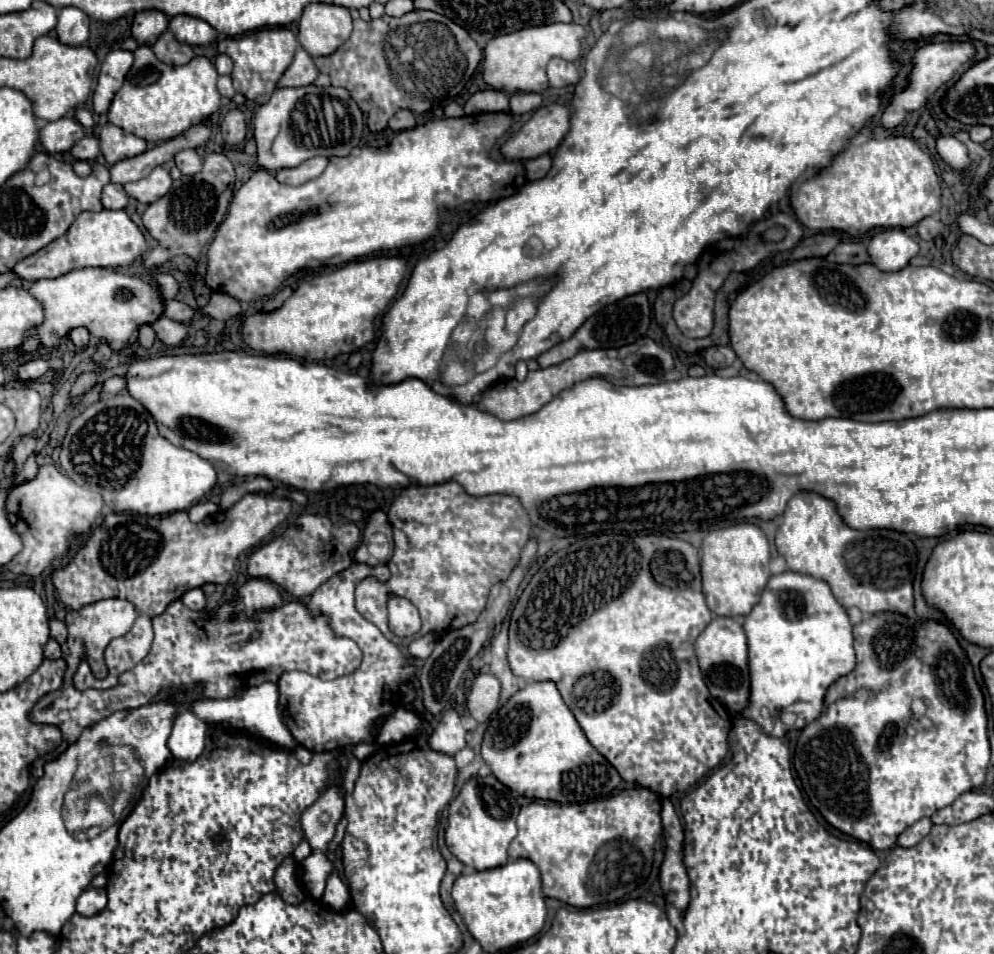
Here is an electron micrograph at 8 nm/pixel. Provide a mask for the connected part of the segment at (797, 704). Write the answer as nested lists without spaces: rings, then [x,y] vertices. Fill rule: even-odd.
[[[795,571],[773,575],[761,593],[761,601],[745,617],[743,629],[745,629],[747,645],[749,645],[751,693],[749,693],[749,705],[737,717],[755,721],[765,735],[783,737],[791,727],[795,727],[795,723],[805,721],[807,725],[815,721],[823,709],[825,689],[829,689],[829,685],[837,677],[841,677],[841,673],[849,673],[849,669],[855,669],[853,633],[851,633],[853,627],[849,623],[849,617],[845,609],[833,597],[829,585],[825,585],[825,581],[817,581],[815,577],[801,575]],[[763,707],[767,707],[773,715],[763,717],[761,715]],[[789,713],[795,713],[791,715],[795,717],[791,725],[785,723]]]

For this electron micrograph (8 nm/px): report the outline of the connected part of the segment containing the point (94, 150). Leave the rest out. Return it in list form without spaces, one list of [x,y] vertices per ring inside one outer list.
[[[83,137],[81,141],[73,143],[73,147],[69,149],[69,153],[77,161],[95,161],[99,157],[99,153],[101,153],[99,139],[97,137]]]

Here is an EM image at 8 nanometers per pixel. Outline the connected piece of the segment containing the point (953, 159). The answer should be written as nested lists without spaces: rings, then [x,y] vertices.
[[[939,137],[937,151],[943,157],[943,161],[955,169],[965,169],[969,165],[967,147],[963,143],[959,143],[955,137]]]

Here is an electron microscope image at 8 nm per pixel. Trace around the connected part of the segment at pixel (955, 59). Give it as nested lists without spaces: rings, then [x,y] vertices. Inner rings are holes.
[[[957,41],[929,43],[929,45],[921,47],[921,49],[917,49],[917,53],[913,55],[913,69],[911,69],[909,83],[907,83],[907,87],[901,93],[893,95],[889,105],[883,109],[883,115],[881,115],[881,121],[879,121],[881,127],[883,129],[893,129],[905,119],[907,113],[911,113],[915,109],[921,109],[925,105],[927,97],[935,89],[939,89],[943,83],[947,83],[955,75],[957,67],[963,65],[965,61],[969,61],[973,57],[973,53],[975,53],[975,49],[973,49],[971,43],[957,43]]]

